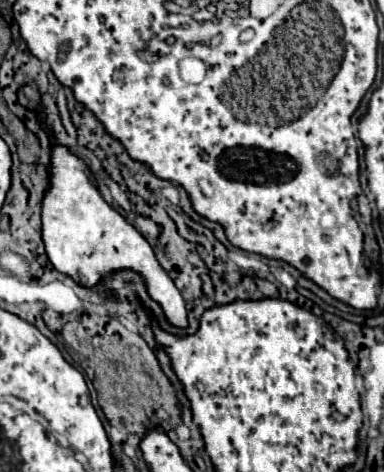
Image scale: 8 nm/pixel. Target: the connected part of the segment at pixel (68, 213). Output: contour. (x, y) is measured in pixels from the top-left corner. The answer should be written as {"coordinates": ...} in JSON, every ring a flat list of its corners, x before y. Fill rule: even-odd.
{"coordinates":[[57,143,51,149,51,189,43,199,43,243,53,267,81,287,97,287,113,271,121,269,139,273,149,297,163,307,167,321,175,327,187,327,185,301,155,259,151,245,125,217,103,201,91,169,67,147]]}

